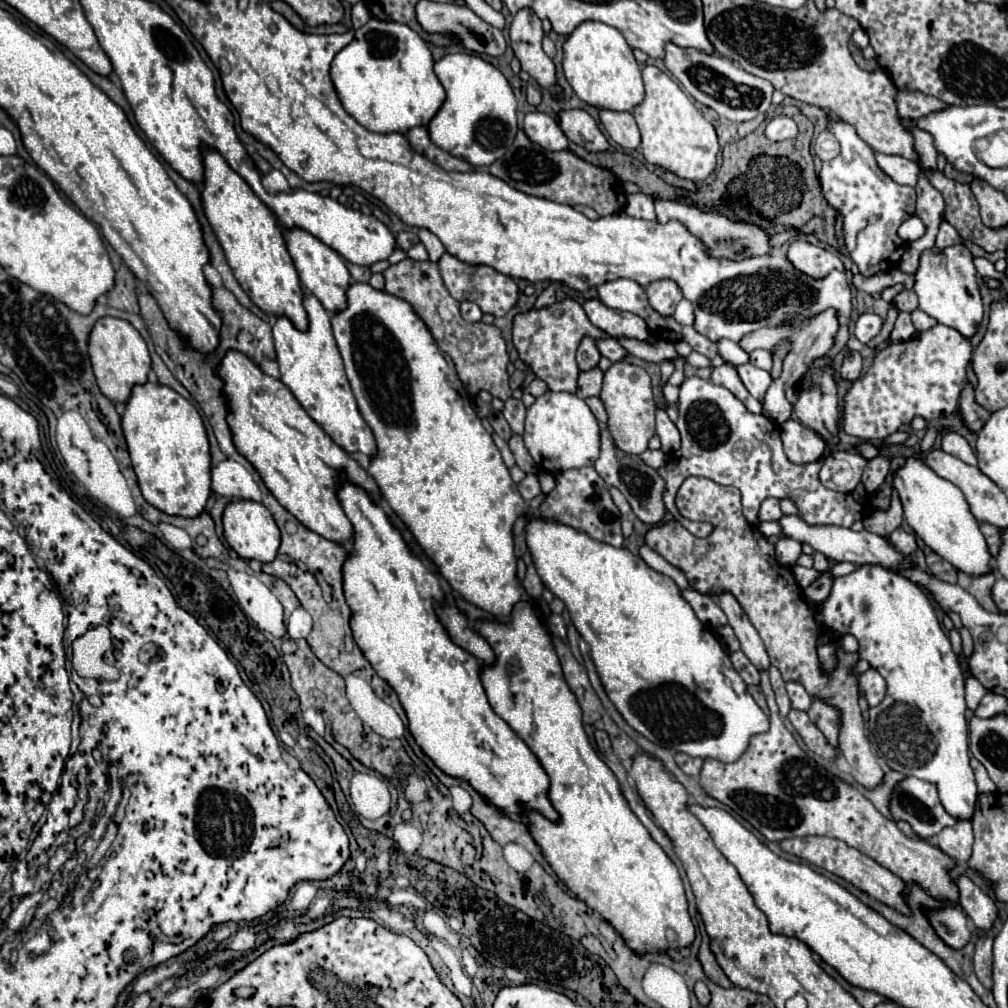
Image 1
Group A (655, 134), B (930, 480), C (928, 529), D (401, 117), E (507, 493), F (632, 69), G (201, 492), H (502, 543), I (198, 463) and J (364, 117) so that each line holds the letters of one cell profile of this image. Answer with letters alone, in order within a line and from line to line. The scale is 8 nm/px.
A
B C
D J
E H
F
G I

